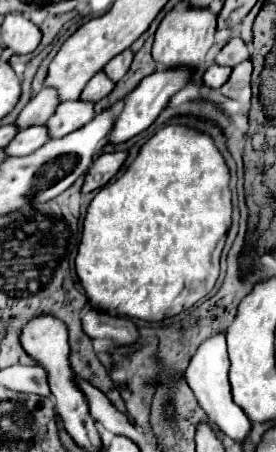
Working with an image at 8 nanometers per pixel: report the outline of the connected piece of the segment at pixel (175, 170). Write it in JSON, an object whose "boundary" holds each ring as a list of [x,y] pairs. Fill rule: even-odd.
{"boundary":[[[166,126],[160,132],[156,132],[138,152],[138,156],[132,160],[132,164],[126,168],[126,172],[114,180],[112,184],[106,184],[100,188],[100,192],[94,196],[90,202],[86,216],[84,216],[84,230],[82,230],[82,240],[78,246],[78,256],[76,256],[76,274],[80,284],[84,286],[88,300],[92,306],[100,306],[102,310],[114,314],[114,316],[130,316],[130,318],[140,318],[146,322],[160,322],[164,318],[176,316],[184,310],[188,310],[192,304],[202,300],[212,286],[218,280],[220,272],[220,252],[226,242],[226,234],[232,224],[232,204],[230,204],[230,168],[216,148],[216,142],[210,134],[204,134],[200,130],[188,128],[188,126]]]}

